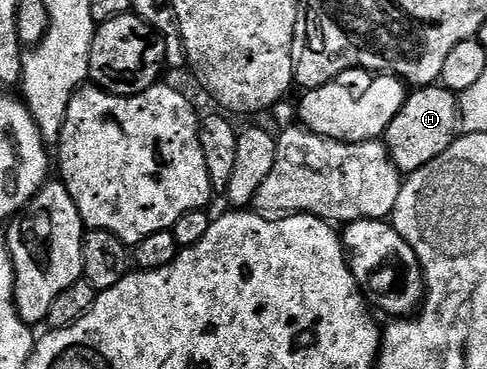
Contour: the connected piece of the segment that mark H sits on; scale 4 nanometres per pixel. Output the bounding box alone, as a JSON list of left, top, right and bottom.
[381,83,460,175]

